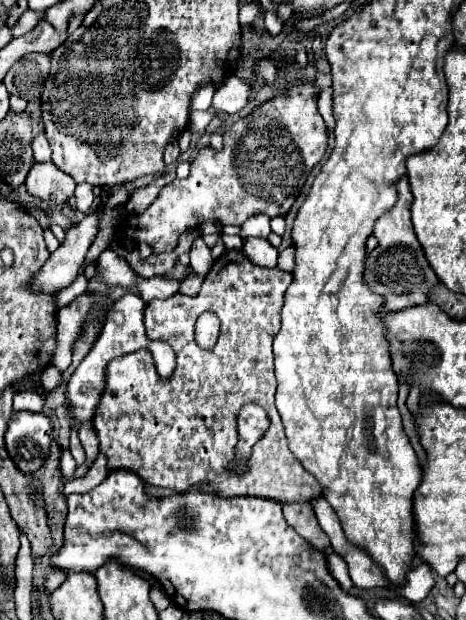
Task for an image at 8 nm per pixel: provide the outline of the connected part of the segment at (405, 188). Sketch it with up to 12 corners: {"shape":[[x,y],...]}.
{"shape":[[408,177],[376,221],[364,283],[386,311],[440,285],[416,239]]}

